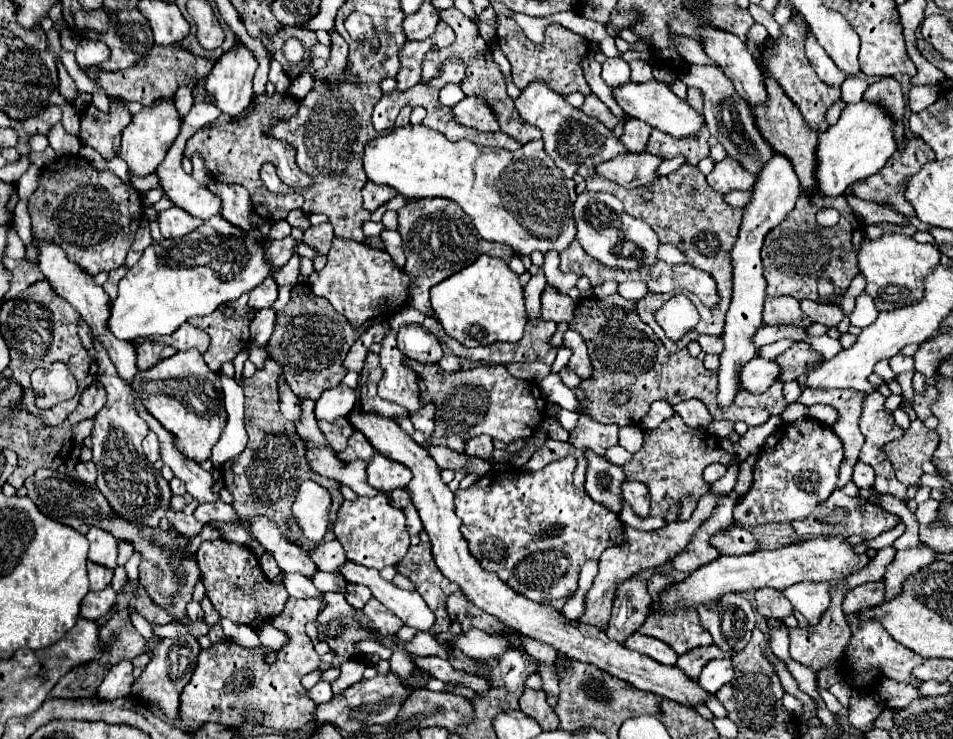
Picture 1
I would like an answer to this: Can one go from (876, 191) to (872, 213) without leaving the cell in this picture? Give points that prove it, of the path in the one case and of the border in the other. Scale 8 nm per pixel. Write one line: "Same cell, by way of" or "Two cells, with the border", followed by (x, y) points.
Two cells, with the border (852, 195), (867, 202), (890, 206), (894, 211), (900, 212), (906, 217)

